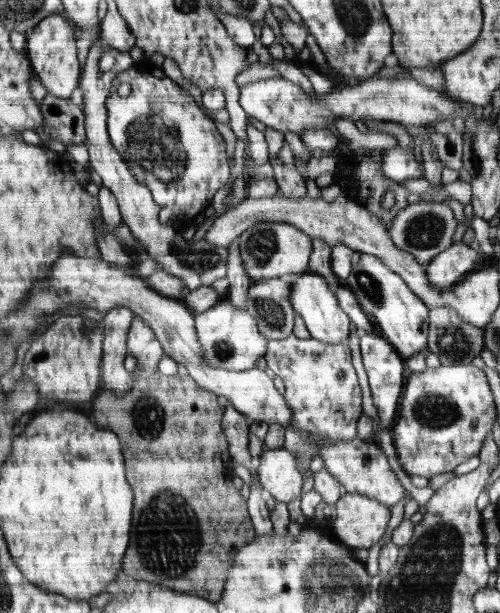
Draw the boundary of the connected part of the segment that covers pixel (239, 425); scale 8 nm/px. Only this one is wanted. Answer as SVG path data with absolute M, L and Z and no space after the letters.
M228 402L225 410L222 427L225 428L226 435L229 436L229 453L233 456L235 464L242 464L248 469L252 469L250 467L252 456L248 449L249 428L246 418L232 407L232 403Z

